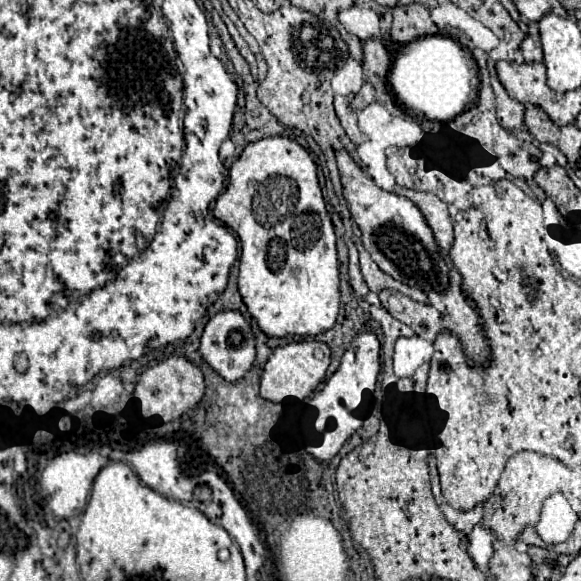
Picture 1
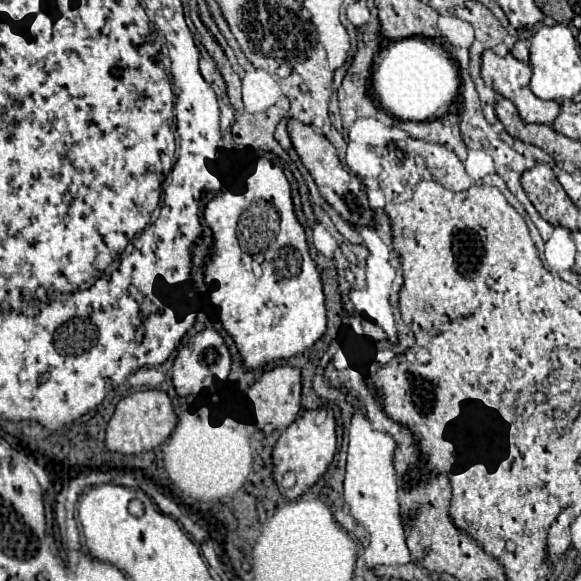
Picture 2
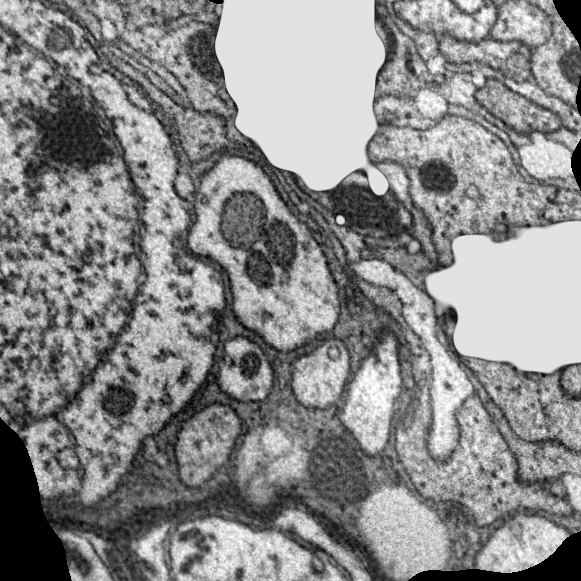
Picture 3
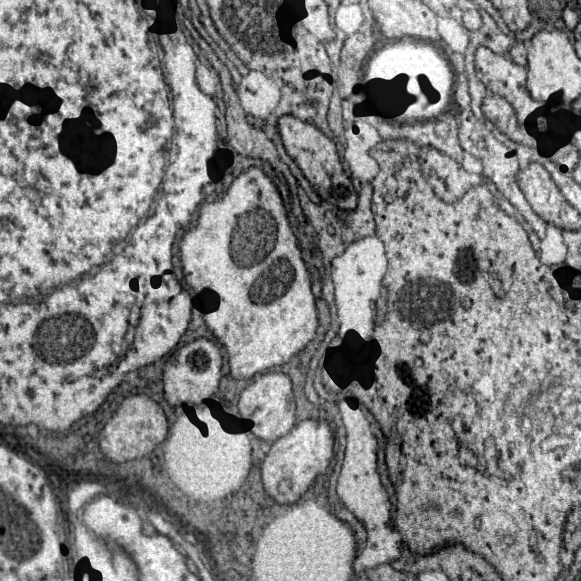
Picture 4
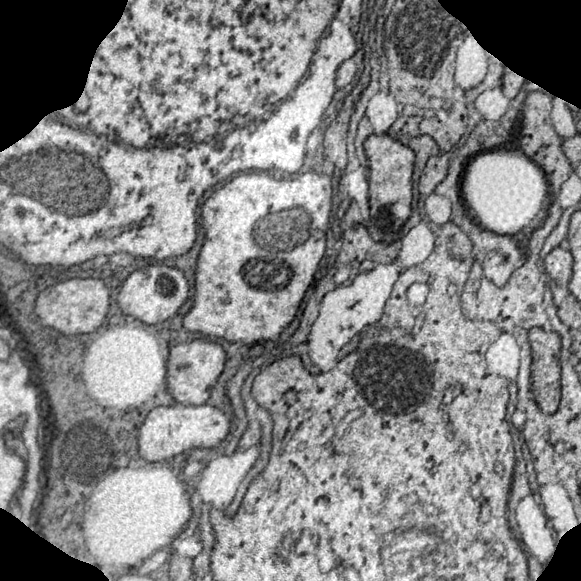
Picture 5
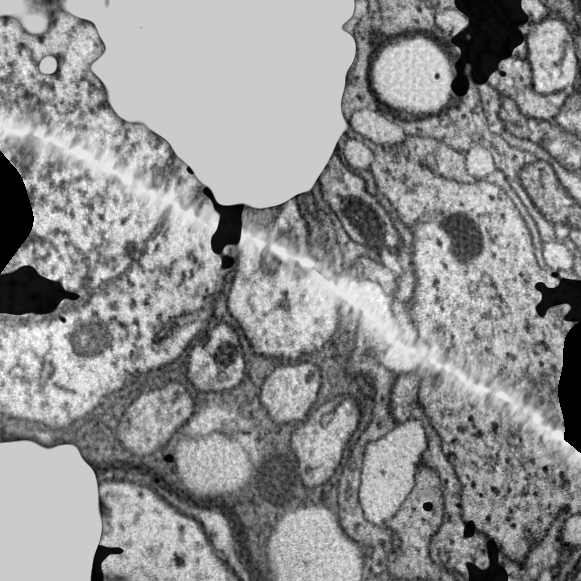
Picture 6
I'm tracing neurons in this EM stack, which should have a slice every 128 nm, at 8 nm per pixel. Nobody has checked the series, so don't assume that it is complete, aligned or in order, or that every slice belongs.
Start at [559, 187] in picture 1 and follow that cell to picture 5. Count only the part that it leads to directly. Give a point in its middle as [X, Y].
[546, 370]

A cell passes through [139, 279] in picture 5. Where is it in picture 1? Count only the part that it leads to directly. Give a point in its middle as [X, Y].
[228, 343]

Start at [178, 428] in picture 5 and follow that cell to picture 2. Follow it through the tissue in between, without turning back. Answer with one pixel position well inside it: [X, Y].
[308, 449]

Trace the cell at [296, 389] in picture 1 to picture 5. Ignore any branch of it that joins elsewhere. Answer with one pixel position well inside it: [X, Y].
[194, 369]

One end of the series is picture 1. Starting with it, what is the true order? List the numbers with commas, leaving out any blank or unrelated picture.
1, 3, 6, 2, 4, 5

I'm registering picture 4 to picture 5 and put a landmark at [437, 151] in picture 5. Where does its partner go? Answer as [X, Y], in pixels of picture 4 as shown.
[321, 91]

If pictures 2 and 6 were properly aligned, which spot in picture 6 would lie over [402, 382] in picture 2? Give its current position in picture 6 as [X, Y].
[409, 385]

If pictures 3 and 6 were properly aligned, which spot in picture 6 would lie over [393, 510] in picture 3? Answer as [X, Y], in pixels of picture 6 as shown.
[316, 535]

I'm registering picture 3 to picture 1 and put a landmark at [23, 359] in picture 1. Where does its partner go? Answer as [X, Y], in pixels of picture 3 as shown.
[64, 449]

